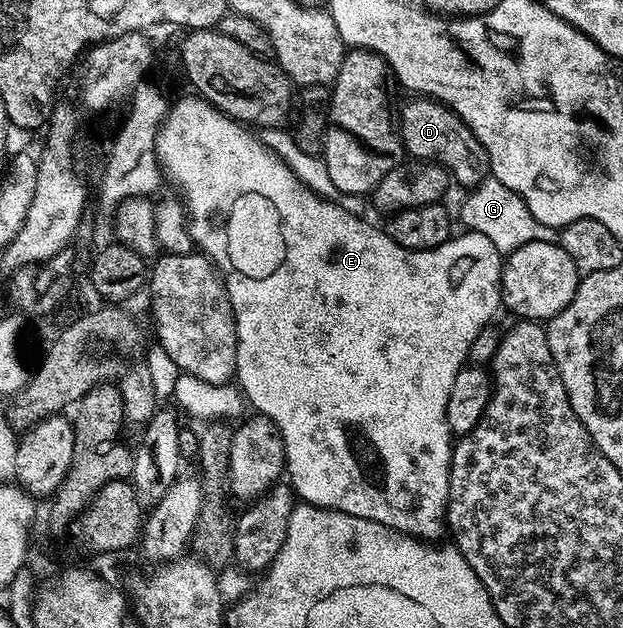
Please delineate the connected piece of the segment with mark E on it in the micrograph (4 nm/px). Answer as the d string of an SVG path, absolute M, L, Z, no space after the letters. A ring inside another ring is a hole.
M189 95L190 97L182 99L169 106L169 113L166 114L166 121L163 122L159 129L156 147L158 148L158 162L164 170L165 176L170 177L186 192L184 196L184 204L190 218L190 230L193 235L194 244L201 252L205 253L211 261L214 262L218 272L222 274L222 282L226 284L228 291L228 299L232 303L232 311L234 312L234 322L236 323L236 335L238 336L238 346L236 347L236 385L241 390L243 398L247 402L250 401L255 405L257 412L263 417L272 419L272 423L276 423L276 427L282 436L284 443L284 451L286 452L285 476L288 478L288 484L295 494L305 504L316 505L319 507L332 507L341 513L351 513L360 519L372 519L373 521L382 521L384 527L392 527L406 533L409 537L417 537L419 539L438 539L444 533L444 522L446 521L446 506L448 504L448 445L446 449L446 437L448 438L448 430L446 427L446 394L452 391L452 383L454 382L454 374L457 370L463 368L464 355L469 354L470 344L476 339L479 329L482 329L494 318L494 305L496 307L502 305L502 267L504 264L503 254L495 249L492 242L486 240L482 234L473 232L463 232L462 241L451 239L445 241L439 249L399 249L395 241L390 240L385 231L374 233L374 229L370 225L362 225L359 218L350 217L348 211L336 209L331 201L324 201L317 197L311 189L294 174L293 171L281 161L266 145L263 145L257 136L254 137L249 128L243 122L236 121L232 117L220 112L216 106L210 104L209 101L203 101L197 95Z

